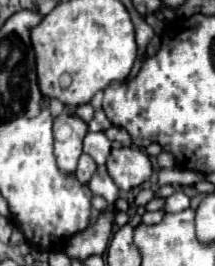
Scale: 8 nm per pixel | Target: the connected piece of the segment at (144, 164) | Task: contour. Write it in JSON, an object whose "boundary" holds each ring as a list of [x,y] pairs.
{"boundary":[[[135,146],[111,150],[107,158],[107,170],[113,182],[123,192],[129,192],[135,186],[141,186],[151,178],[151,162],[147,154]]]}

